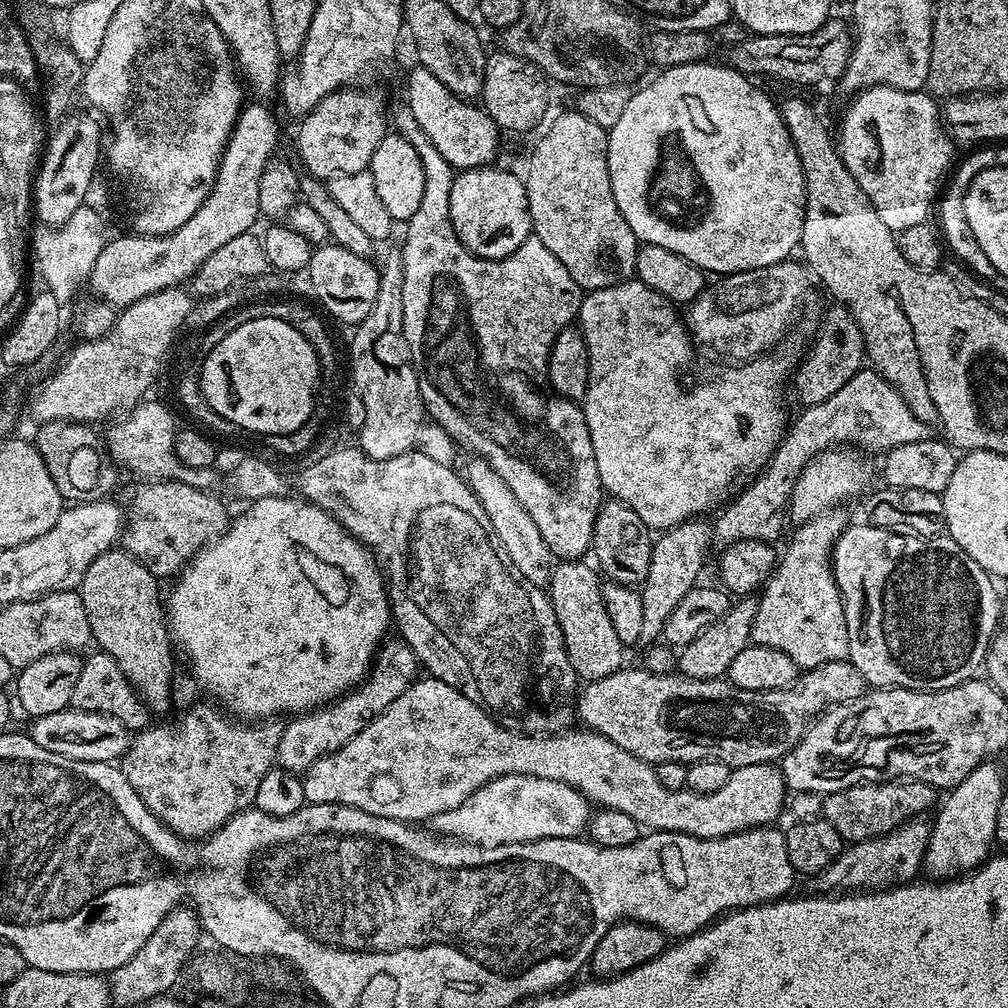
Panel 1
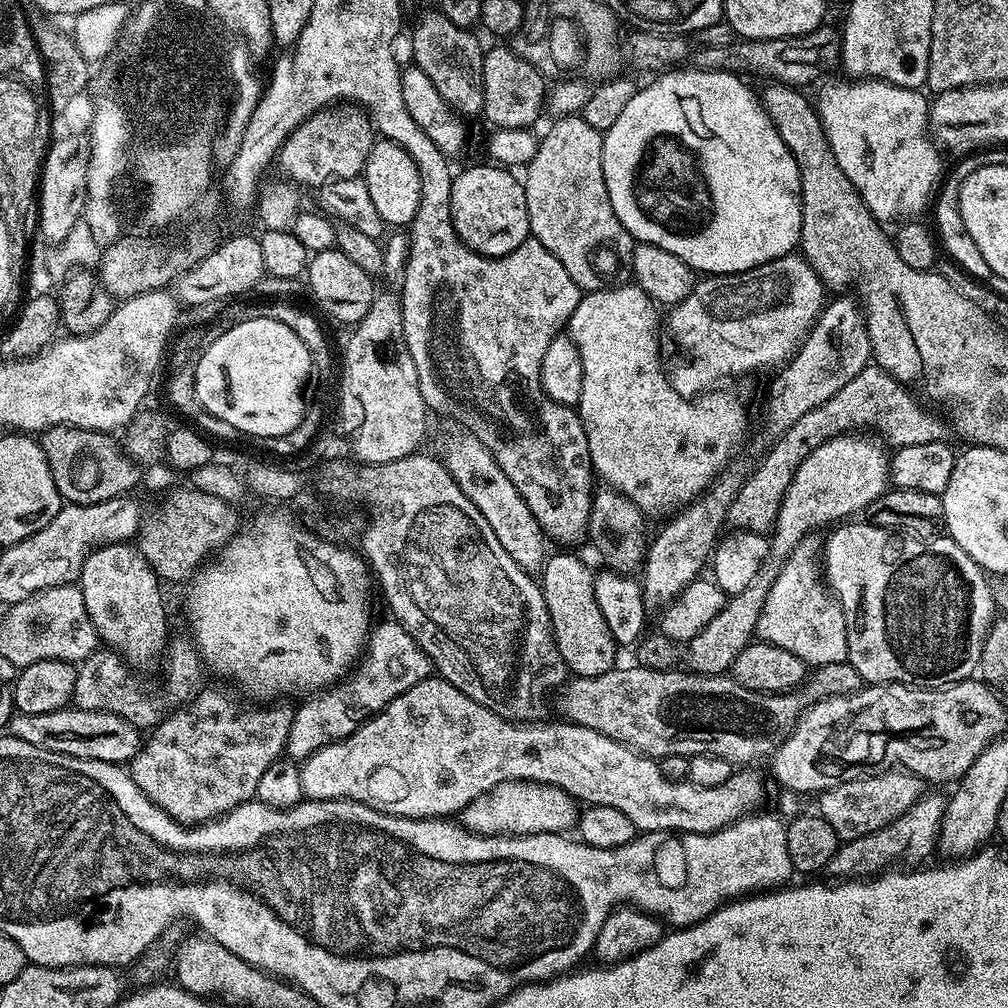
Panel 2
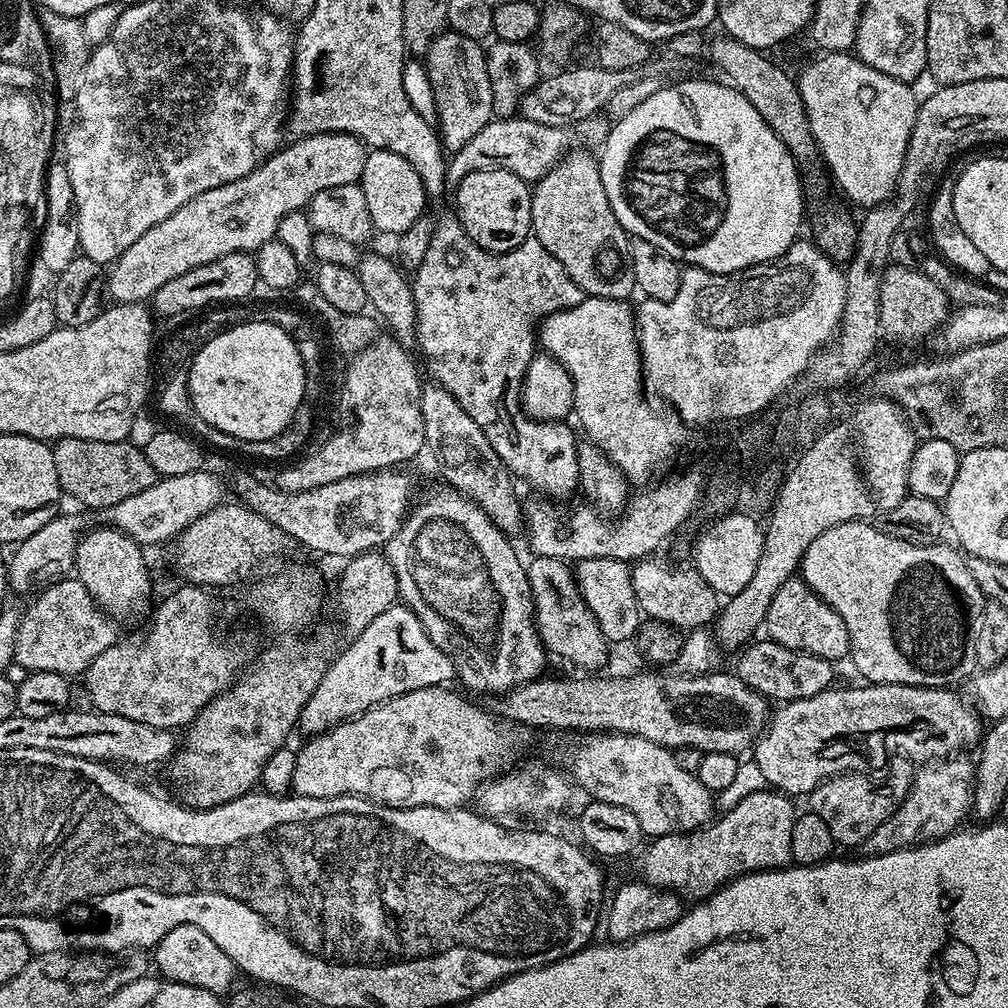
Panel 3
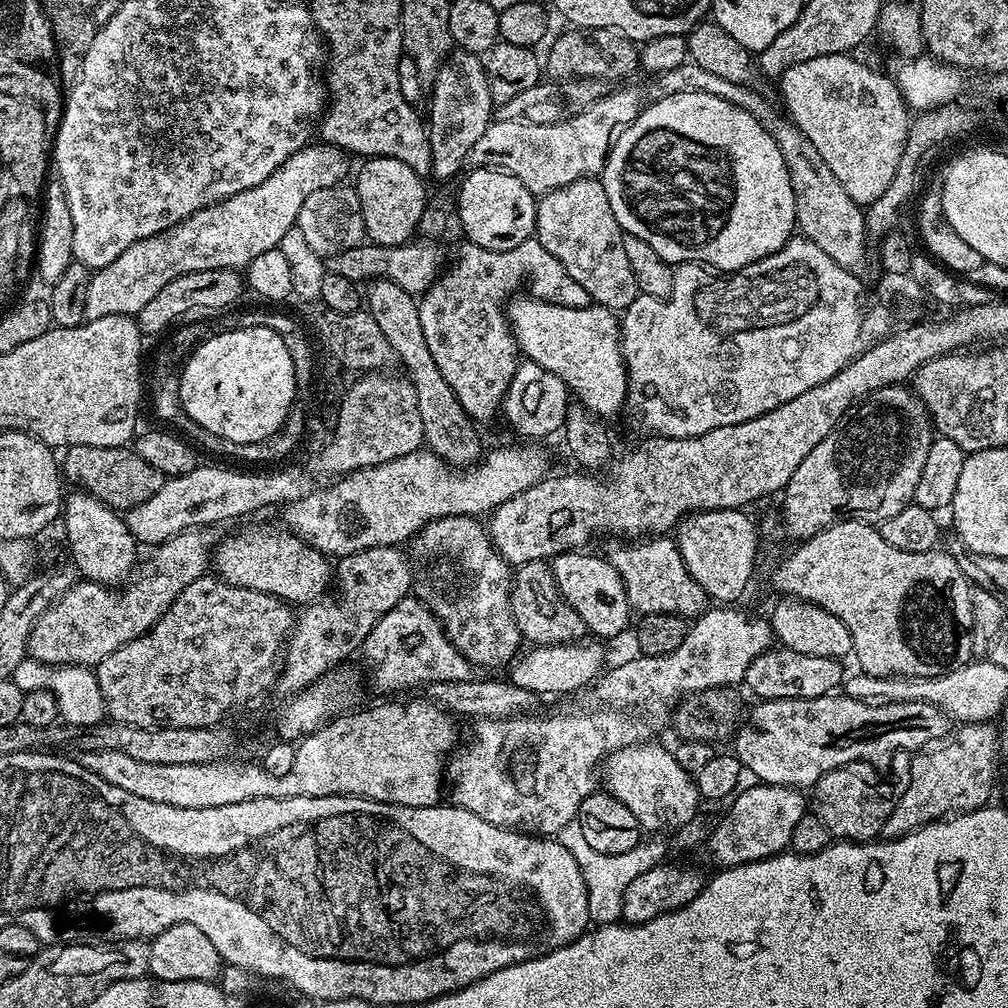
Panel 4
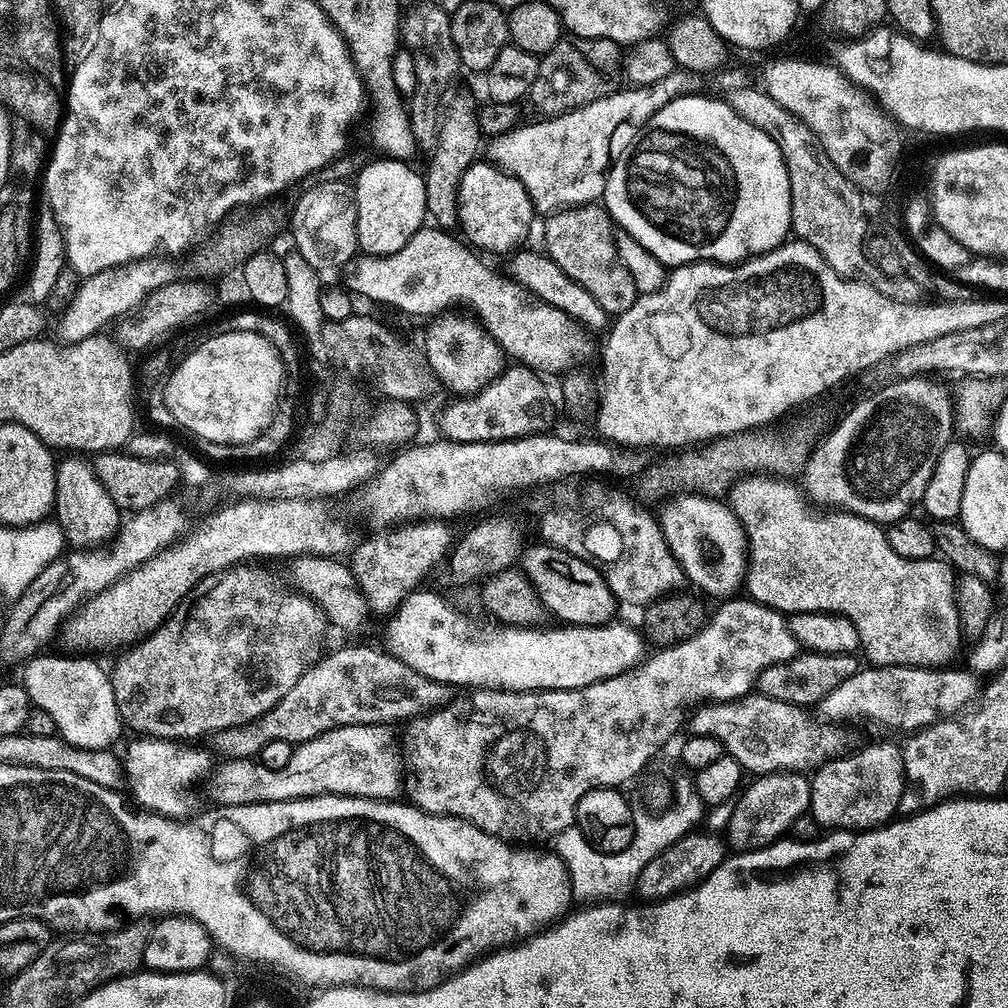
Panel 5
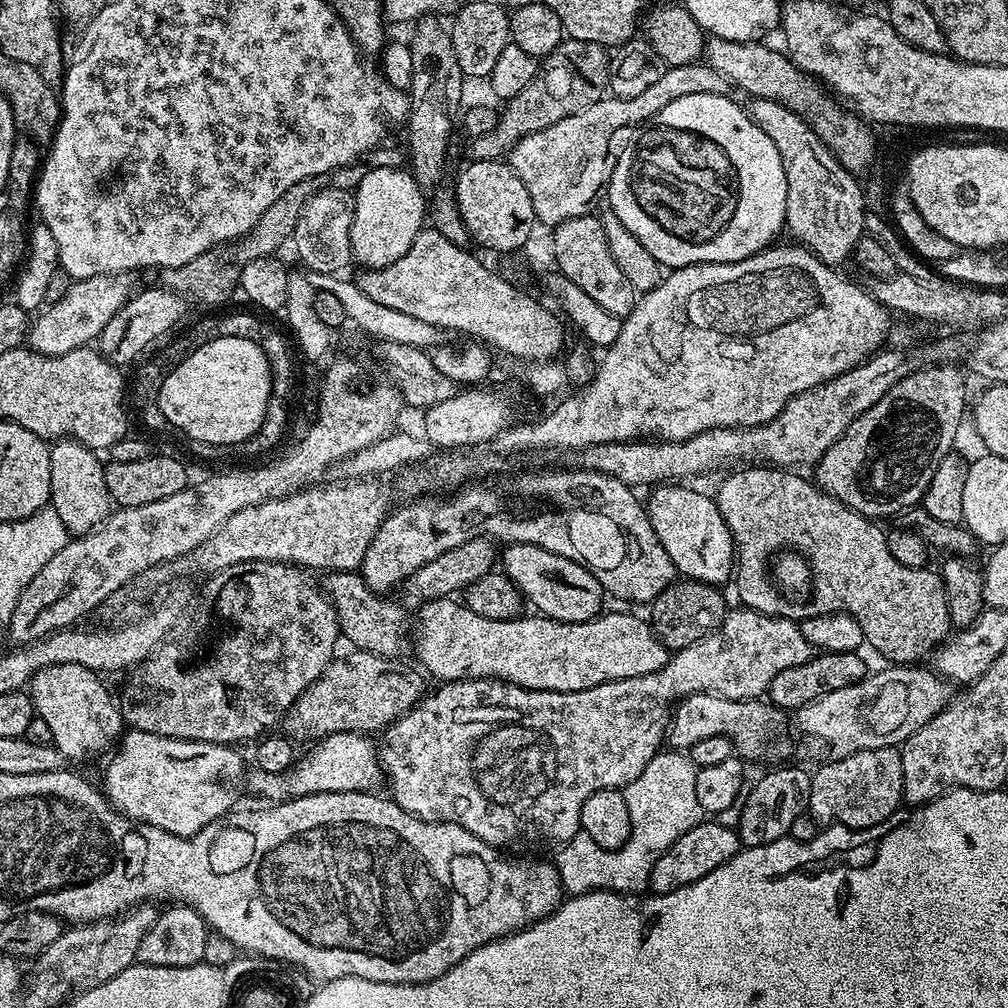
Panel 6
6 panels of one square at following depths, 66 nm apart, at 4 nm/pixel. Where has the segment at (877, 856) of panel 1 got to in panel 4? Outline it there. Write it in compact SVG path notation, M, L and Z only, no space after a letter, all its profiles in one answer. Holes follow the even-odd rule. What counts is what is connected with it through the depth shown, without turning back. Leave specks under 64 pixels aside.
M992 722L960 724L957 729L957 732L955 729L947 738L917 751L911 757L907 781L896 797L890 818L886 818L886 826L882 826L880 831L883 839L897 840L934 820L942 820L956 813L973 812L991 801L988 799L996 784L996 759L1002 756L997 725Z

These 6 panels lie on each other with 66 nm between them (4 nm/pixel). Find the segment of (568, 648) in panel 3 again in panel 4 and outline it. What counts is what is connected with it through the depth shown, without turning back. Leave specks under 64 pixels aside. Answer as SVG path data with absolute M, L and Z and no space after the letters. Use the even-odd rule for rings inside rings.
M543 560L526 562L515 569L512 592L508 597L514 614L514 622L518 626L521 637L529 645L571 644L585 635L586 629L582 618L560 595L551 567Z

